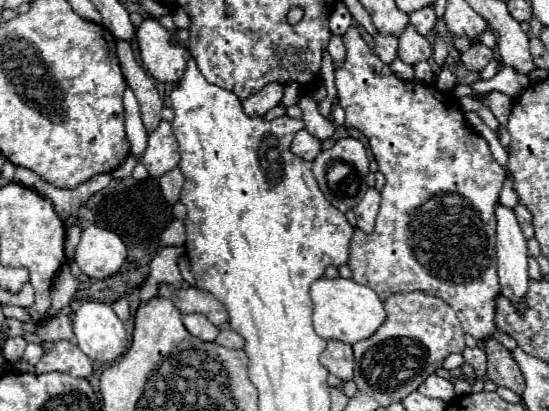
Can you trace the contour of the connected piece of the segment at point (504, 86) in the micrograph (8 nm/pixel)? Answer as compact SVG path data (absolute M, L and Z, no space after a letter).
M508 66L502 72L498 72L494 78L478 80L478 82L472 84L472 90L476 94L498 90L498 92L504 92L512 98L518 98L524 92L524 88L528 88L528 76L522 76L514 68L508 68Z

